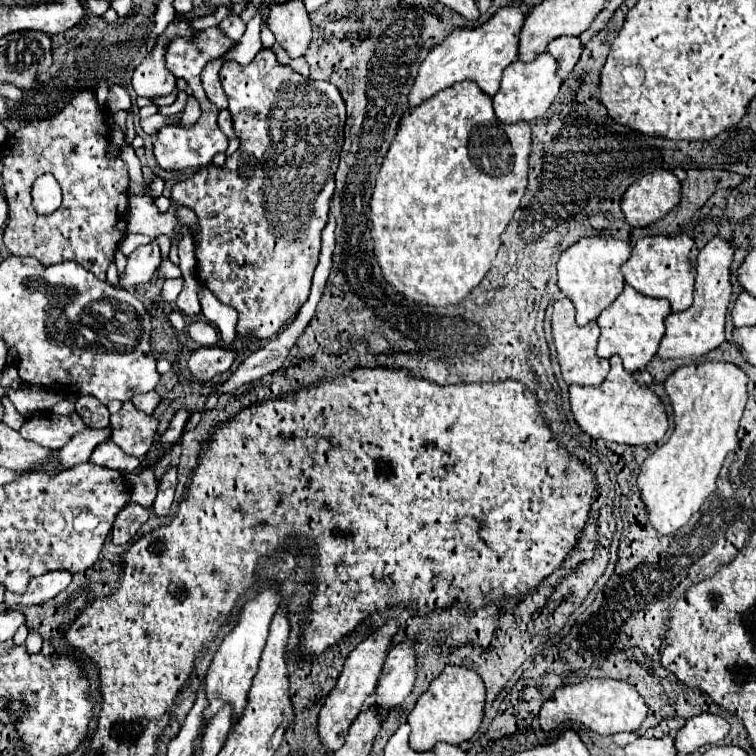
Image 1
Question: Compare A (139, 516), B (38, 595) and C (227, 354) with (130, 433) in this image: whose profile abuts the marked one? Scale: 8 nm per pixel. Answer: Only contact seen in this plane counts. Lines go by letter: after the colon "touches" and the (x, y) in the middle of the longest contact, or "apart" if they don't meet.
A: apart
B: apart
C: apart

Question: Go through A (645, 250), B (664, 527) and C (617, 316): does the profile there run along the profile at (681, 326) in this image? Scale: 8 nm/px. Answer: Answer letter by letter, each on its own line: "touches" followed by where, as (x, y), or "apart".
A: touches (693, 295)
B: touches (696, 360)
C: touches (664, 332)

